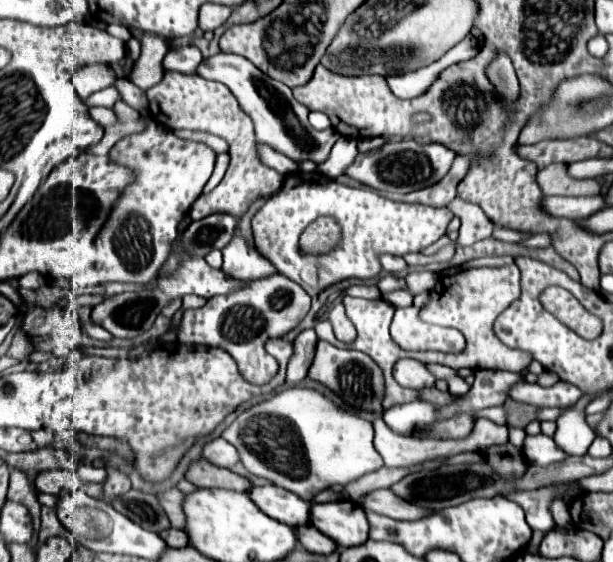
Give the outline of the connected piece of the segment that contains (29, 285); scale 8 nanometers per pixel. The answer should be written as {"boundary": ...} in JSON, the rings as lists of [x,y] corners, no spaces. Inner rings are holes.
{"boundary":[[[26,273],[24,277],[18,279],[18,285],[20,285],[22,289],[38,289],[38,287],[42,287],[44,283],[46,283],[46,279],[44,279],[40,273]]]}

